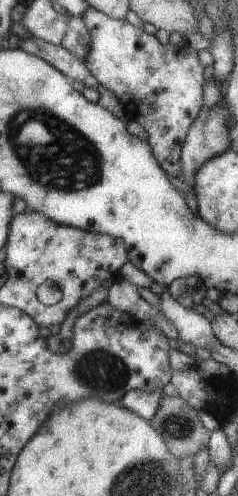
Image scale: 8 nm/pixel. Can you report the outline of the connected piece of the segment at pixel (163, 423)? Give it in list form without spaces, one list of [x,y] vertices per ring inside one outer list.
[[[162,397],[156,410],[149,424],[163,438],[169,454],[181,458],[208,449],[209,432],[203,428],[197,412],[180,397]]]

